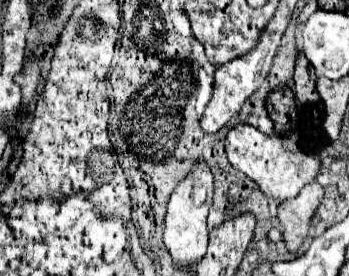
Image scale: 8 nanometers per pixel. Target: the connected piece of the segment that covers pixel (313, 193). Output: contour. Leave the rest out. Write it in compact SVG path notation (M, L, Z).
M313 181L301 189L301 193L295 199L281 201L277 215L281 221L281 233L283 233L283 243L287 245L289 251L297 251L307 237L309 231L309 221L315 209L319 207L323 199L323 187Z

